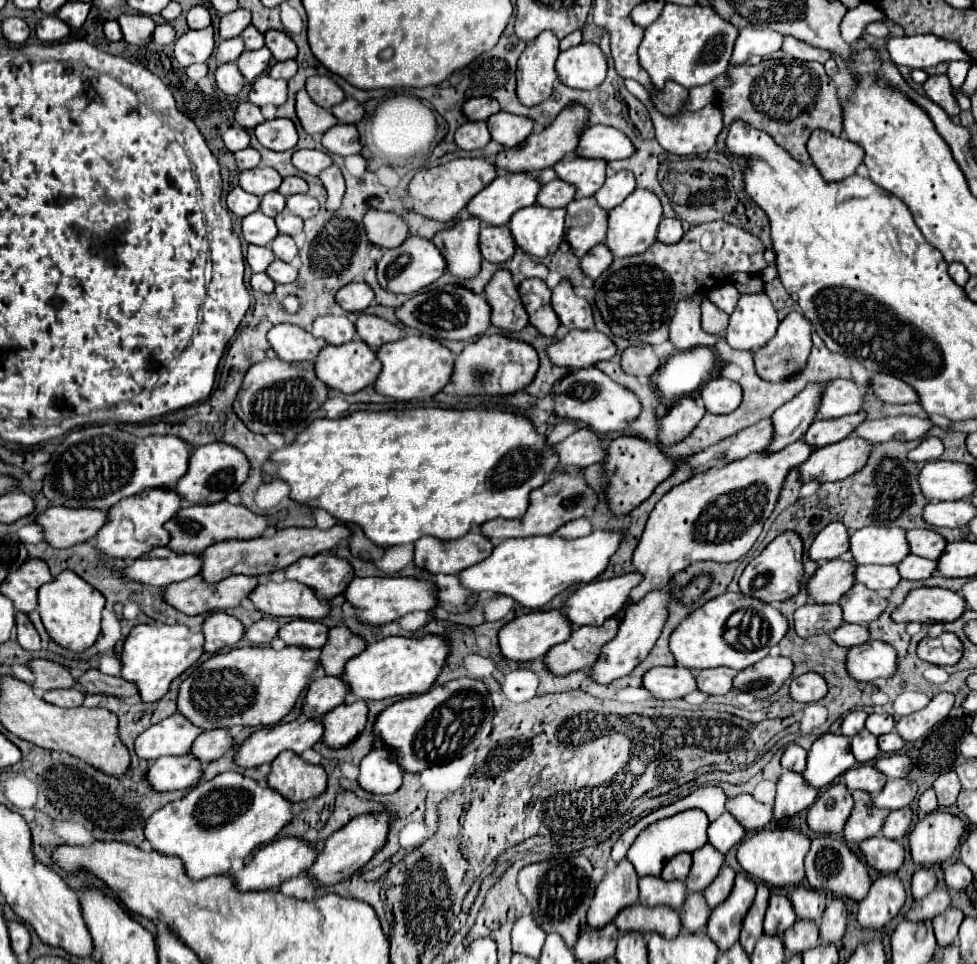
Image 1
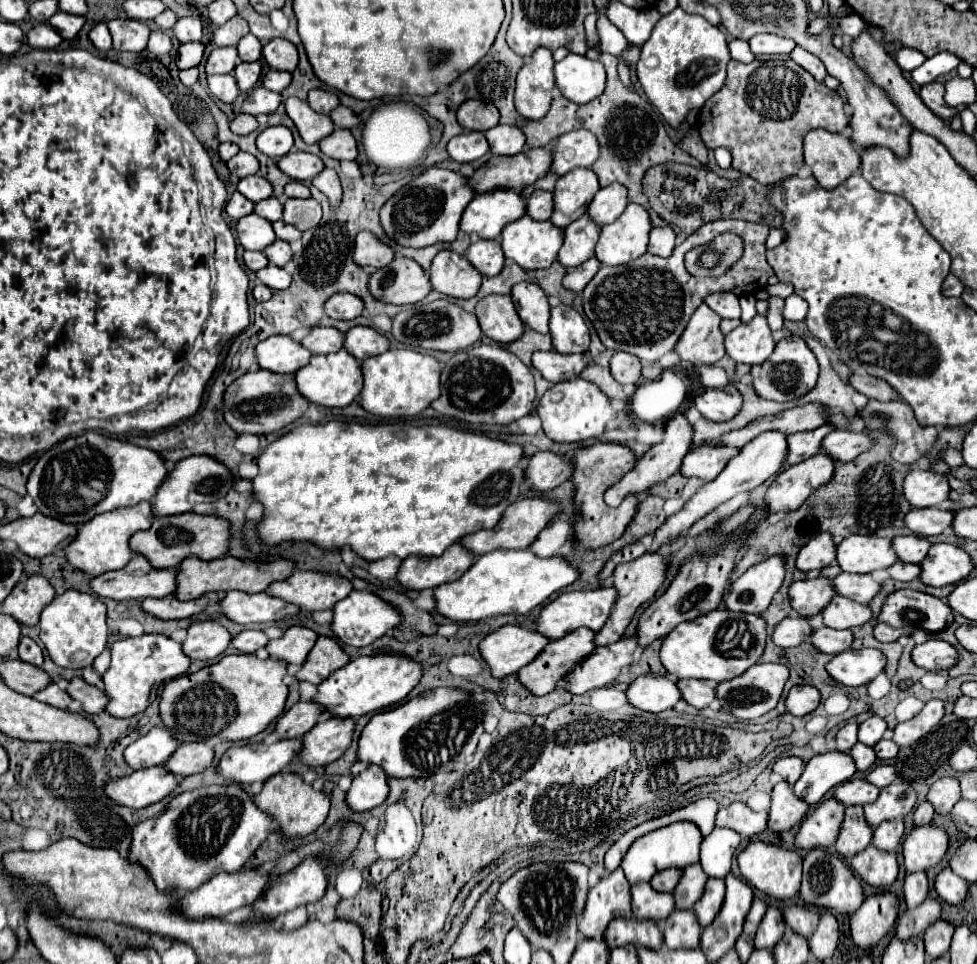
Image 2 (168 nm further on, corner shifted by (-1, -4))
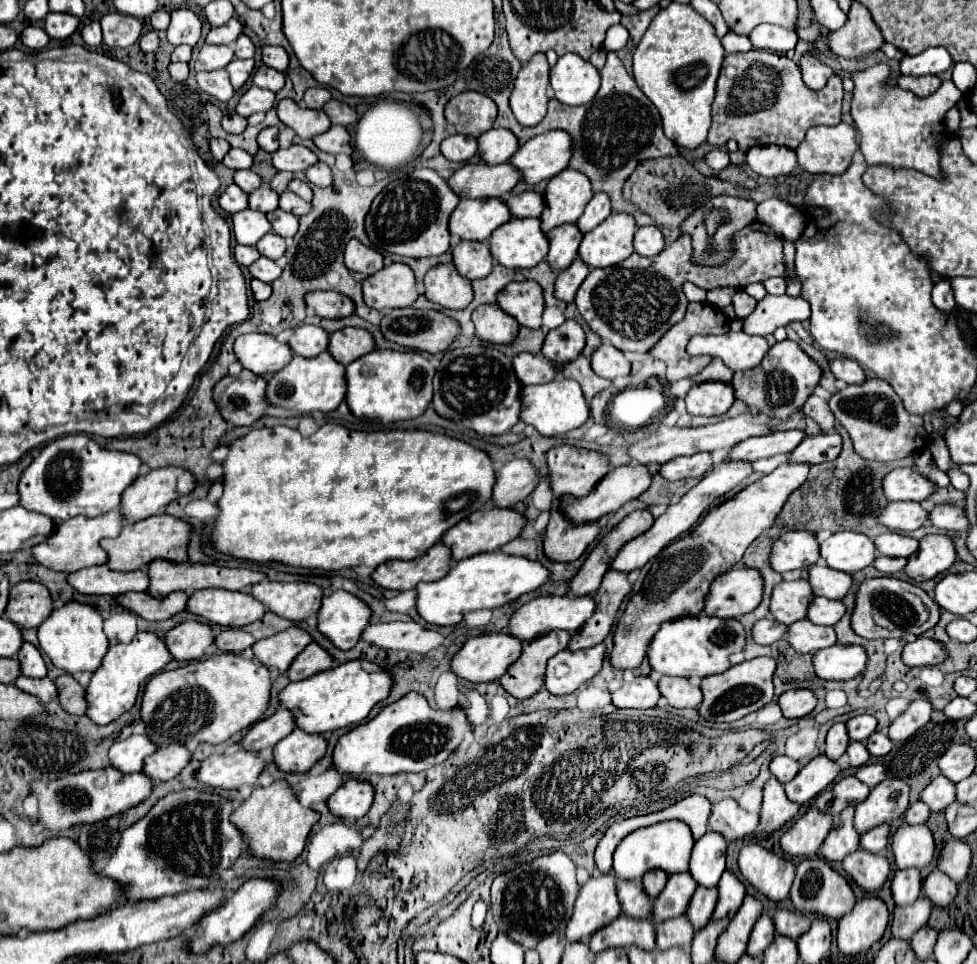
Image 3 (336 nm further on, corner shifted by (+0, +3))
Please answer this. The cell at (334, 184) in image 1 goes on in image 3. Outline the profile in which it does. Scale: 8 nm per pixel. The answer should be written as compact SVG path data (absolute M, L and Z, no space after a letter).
M318 161L316 165L308 167L306 169L306 179L312 183L312 185L318 185L318 187L328 187L332 183L332 173L330 173L330 167L322 161Z

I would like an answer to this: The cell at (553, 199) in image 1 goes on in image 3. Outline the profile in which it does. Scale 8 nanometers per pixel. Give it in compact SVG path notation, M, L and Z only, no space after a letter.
M524 191L518 195L510 195L506 199L506 205L508 205L512 217L518 217L518 219L538 217L544 209L544 199L536 191Z

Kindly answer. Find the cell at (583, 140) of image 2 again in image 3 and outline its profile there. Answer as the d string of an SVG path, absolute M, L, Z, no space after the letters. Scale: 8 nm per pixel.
M548 131L518 147L510 163L522 173L522 181L534 185L542 179L552 179L568 167L572 141L564 131Z

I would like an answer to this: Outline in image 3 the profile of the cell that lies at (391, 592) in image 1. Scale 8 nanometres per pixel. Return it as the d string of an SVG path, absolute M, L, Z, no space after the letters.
M336 591L322 599L322 607L318 611L318 631L330 639L334 647L348 651L358 643L368 619L370 609L364 601L346 591Z

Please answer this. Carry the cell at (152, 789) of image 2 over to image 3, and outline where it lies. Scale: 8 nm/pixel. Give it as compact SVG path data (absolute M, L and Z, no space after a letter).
M114 767L98 771L80 771L76 775L66 775L50 783L30 785L30 793L38 797L36 821L48 831L62 831L80 823L96 823L110 819L112 815L124 813L130 807L142 803L152 791L152 781L144 773L124 775Z

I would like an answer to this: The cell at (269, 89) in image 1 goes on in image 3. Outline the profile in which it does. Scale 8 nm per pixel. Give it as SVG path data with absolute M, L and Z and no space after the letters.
M252 85L252 87L240 97L238 107L236 107L236 113L242 115L242 117L250 117L252 113L258 113L258 111L264 111L264 113L266 113L268 109L272 109L272 105L274 105L274 93Z

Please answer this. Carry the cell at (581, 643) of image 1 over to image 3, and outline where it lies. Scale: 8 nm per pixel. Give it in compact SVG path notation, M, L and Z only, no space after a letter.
M550 631L540 639L524 641L520 657L498 679L504 691L520 701L532 697L544 685L544 667L548 659L564 651L568 643L570 635L566 631Z

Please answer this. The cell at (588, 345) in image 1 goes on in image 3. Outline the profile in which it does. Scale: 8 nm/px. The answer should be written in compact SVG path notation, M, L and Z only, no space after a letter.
M520 353L512 359L514 373L522 385L542 385L550 383L558 373L556 367L540 355Z

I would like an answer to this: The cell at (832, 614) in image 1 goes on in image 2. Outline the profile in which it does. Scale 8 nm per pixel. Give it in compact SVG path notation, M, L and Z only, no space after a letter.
M789 616L777 624L773 632L773 642L781 648L795 648L805 640L809 640L809 634L813 634L813 628L809 626L809 618Z

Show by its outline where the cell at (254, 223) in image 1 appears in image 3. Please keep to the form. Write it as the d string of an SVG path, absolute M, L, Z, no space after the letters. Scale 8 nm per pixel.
M244 209L232 215L232 231L240 245L256 245L270 231L270 223L264 213Z

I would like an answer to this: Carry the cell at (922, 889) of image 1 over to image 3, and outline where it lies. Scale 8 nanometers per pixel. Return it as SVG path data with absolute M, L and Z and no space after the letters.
M918 869L896 871L892 877L890 889L892 889L892 897L894 897L896 905L914 903L920 897L920 889L922 889L920 871Z

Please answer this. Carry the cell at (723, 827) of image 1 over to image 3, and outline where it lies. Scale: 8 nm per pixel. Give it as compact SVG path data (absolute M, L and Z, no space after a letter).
M708 831L694 843L688 873L702 887L716 887L726 869L726 839Z

